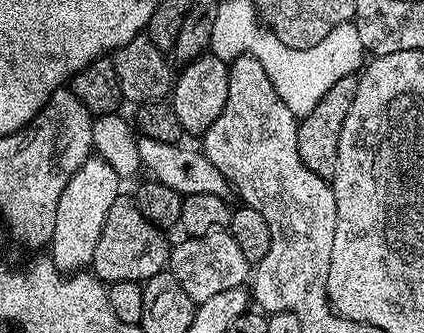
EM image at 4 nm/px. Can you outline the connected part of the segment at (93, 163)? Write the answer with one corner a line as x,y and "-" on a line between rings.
96,155
89,156
83,167
71,175
71,183
67,183
67,187
63,187
63,195
59,195
59,211
55,211
51,256
57,269
81,271
92,266
95,243
99,243
103,222
107,220
107,210
122,192
121,187
123,181
117,177
114,168

